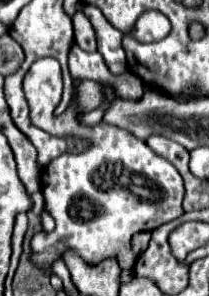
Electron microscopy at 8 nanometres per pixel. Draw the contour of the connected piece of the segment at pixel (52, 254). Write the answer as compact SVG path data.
M45 57L35 61L23 79L23 91L35 126L57 137L74 137L89 142L85 151L63 153L41 173L43 197L57 227L51 233L39 231L33 235L33 267L53 275L53 263L63 259L65 251L73 251L87 263L99 263L101 259L115 255L121 269L133 269L137 255L129 249L131 235L137 231L153 231L183 213L181 201L185 189L179 171L125 129L105 123L83 127L79 125L73 107L58 117L53 116L53 109L63 91L61 69L55 59Z

